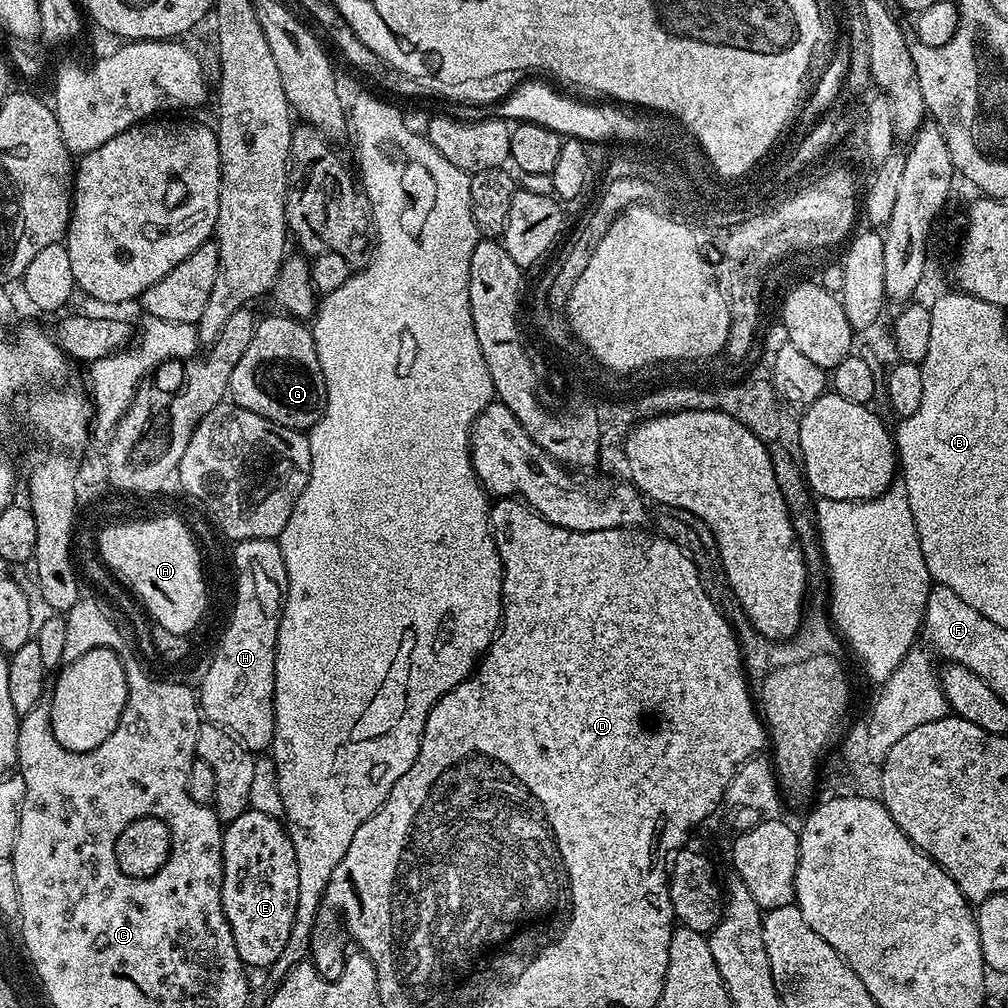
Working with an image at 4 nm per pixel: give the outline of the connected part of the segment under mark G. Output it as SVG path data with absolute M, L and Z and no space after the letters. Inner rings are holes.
M275 315L257 319L254 338L250 338L250 346L246 346L230 374L228 396L242 410L262 414L278 426L307 430L318 423L326 406L326 382L318 362L316 339L303 319Z

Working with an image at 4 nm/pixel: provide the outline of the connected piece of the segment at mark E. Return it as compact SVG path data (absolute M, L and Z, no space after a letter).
M249 810L243 812L238 818L227 821L222 842L222 910L226 914L226 922L230 922L230 934L234 934L234 950L238 950L238 958L242 958L245 966L252 970L255 968L267 970L274 962L278 961L282 950L285 949L286 942L289 941L290 928L294 923L294 918L300 912L300 894L298 858L294 858L294 846L288 837L287 827L277 817Z

